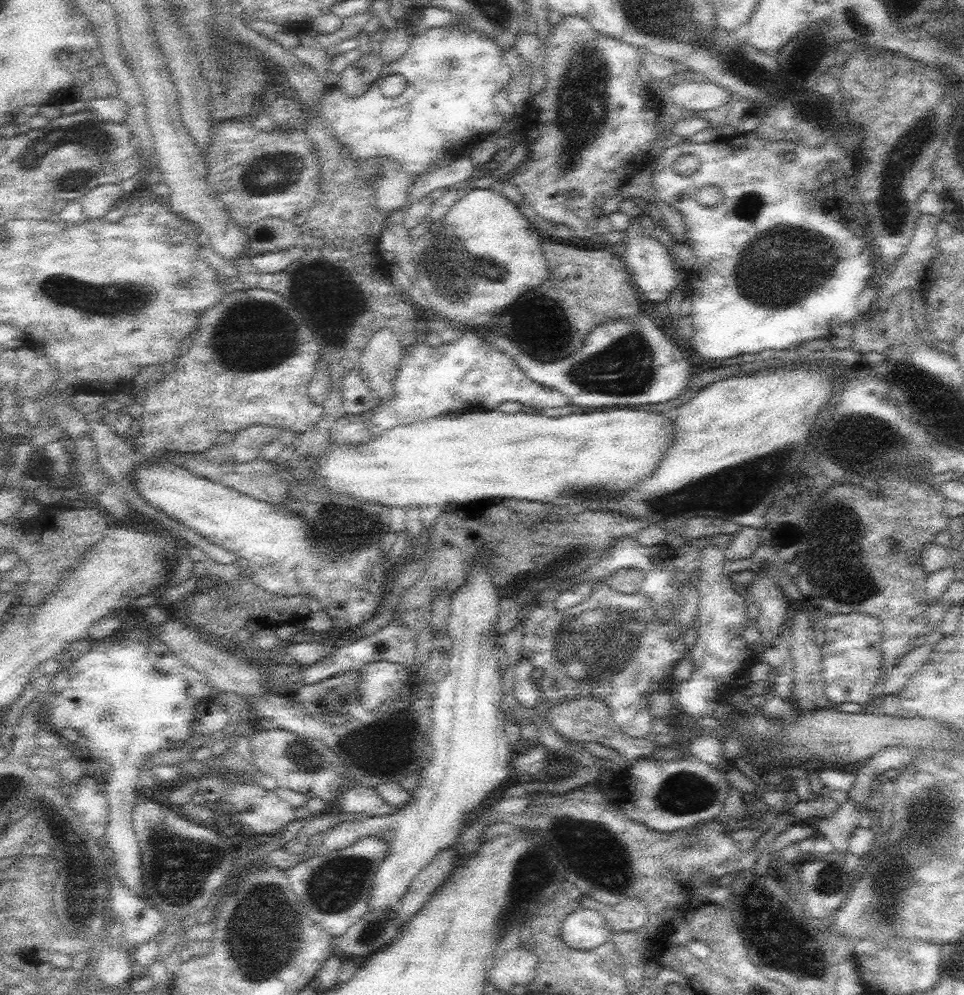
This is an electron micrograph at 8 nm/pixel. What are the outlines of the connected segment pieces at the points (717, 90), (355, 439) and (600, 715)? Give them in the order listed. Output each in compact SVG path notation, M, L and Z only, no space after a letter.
M679 82L673 84L673 88L667 92L667 96L675 102L675 110L677 108L687 108L693 112L703 112L703 110L717 110L725 104L731 102L733 92L729 92L729 88L723 88L719 84L713 82Z
M343 416L331 426L329 444L365 444L369 440L367 416Z
M585 696L585 698L577 698L571 700L567 704L559 704L553 706L547 714L545 714L545 722L561 736L565 736L565 740L569 740L571 744L585 744L585 742L595 742L601 744L605 748L611 748L613 752L617 752L619 756L623 756L627 760L627 764L633 764L637 758L647 758L659 750L665 750L665 746L659 746L655 742L649 742L647 738L631 738L625 736L625 732L621 732L615 724L613 718L605 706L605 702L595 702L595 698Z

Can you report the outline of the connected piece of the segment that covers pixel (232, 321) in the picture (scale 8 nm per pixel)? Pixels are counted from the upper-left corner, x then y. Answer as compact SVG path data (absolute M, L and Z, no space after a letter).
M255 286L245 288L245 290L227 290L227 294L221 298L219 304L215 304L213 308L209 308L207 312L203 312L199 316L199 330L195 336L193 346L179 358L175 360L175 370L171 374L165 374L163 382L155 384L149 382L143 390L143 416L141 416L141 430L139 434L133 438L133 454L135 454L135 462L137 464L155 464L155 462L163 462L163 460L173 460L175 454L179 452L191 452L191 454L203 454L207 452L211 446L215 446L215 442L219 440L219 436L223 432L229 434L237 434L243 428L251 428L251 426L271 426L275 430L275 434L279 430L291 430L297 434L303 434L307 430L311 430L323 416L323 406L315 404L313 398L309 396L309 382L313 378L313 372L317 368L321 360L321 350L315 342L315 338L311 336L311 328L305 324L305 320L299 316L299 310L293 308L293 304L289 304L287 300L283 300L283 296L275 294L275 292L267 292L267 290L259 290Z

